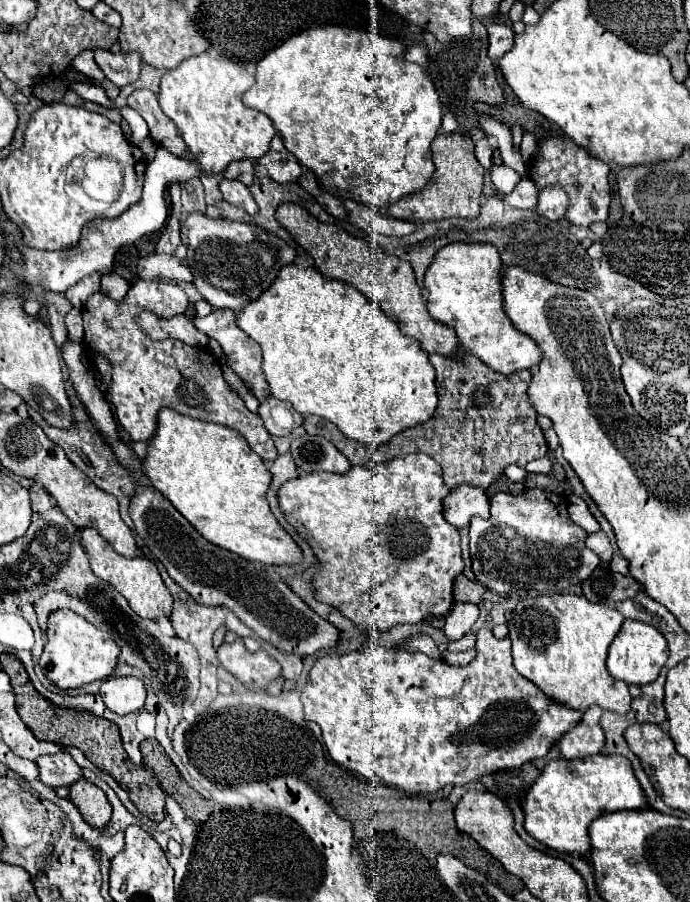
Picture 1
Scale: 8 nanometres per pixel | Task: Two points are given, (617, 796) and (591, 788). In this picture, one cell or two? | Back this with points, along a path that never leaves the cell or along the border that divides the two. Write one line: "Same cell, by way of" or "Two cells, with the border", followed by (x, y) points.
Same cell, by way of (605, 791)

